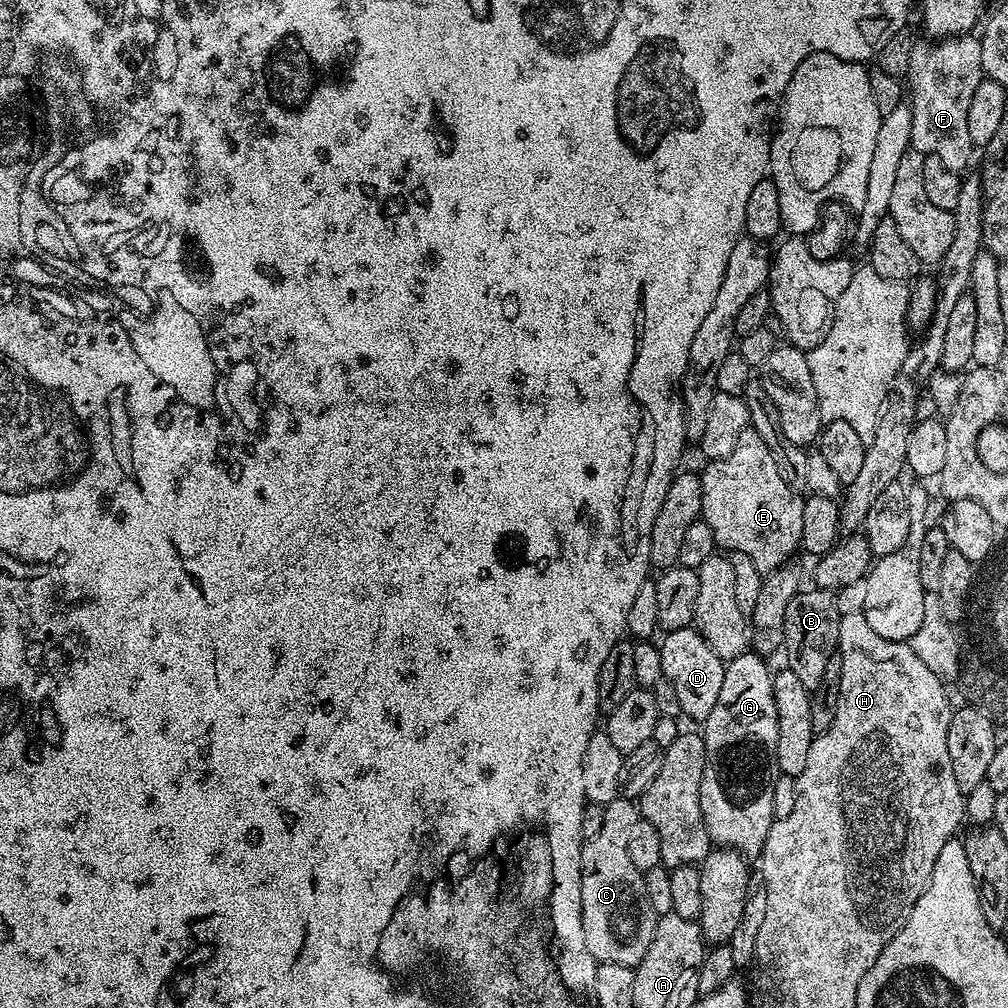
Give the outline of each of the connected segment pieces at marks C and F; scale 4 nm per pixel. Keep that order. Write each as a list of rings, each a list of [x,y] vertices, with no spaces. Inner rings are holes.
[[[611,800],[604,805],[598,834],[584,840],[580,849],[582,938],[584,952],[592,955],[596,964],[617,964],[635,969],[654,938],[658,917],[644,893],[644,873],[630,862],[627,852],[634,822],[641,818],[639,807],[633,801]]]
[[[972,34],[941,40],[944,40],[941,44],[917,43],[912,49],[910,70],[906,77],[912,109],[911,147],[925,156],[942,158],[944,166],[960,174],[965,171],[963,168],[971,162],[974,153],[970,129],[966,126],[966,114],[970,110],[974,90],[978,90],[981,80],[985,79],[982,46]]]

